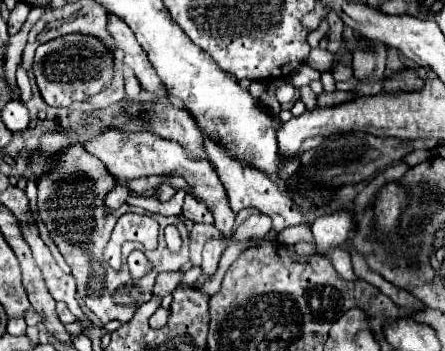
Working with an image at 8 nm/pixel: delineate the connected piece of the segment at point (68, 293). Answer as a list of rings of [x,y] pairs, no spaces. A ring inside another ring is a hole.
[[[27,226],[27,230],[23,230],[23,238],[25,238],[27,244],[31,246],[33,258],[35,258],[37,266],[39,266],[41,272],[43,272],[43,280],[45,280],[45,284],[47,284],[51,296],[53,296],[55,300],[67,302],[67,306],[71,308],[71,312],[75,312],[75,316],[77,316],[79,320],[83,320],[85,324],[91,324],[91,322],[87,320],[87,316],[81,312],[81,308],[79,308],[77,290],[75,290],[75,278],[73,278],[71,274],[65,274],[65,272],[57,266],[57,262],[55,262],[51,250],[49,250],[49,248],[45,246],[45,242],[39,238],[37,230],[29,230],[29,226]]]

